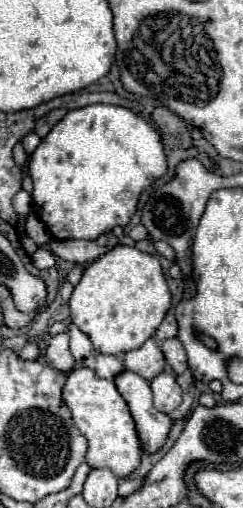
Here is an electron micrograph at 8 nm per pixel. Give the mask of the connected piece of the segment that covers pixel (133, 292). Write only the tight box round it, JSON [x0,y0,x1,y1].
[70,245,172,353]

